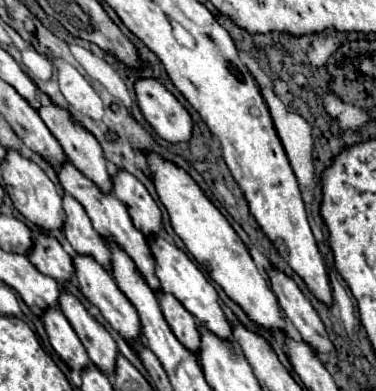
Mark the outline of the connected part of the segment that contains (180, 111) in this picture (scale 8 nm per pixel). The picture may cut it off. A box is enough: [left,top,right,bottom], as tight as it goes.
[134,77,192,143]

